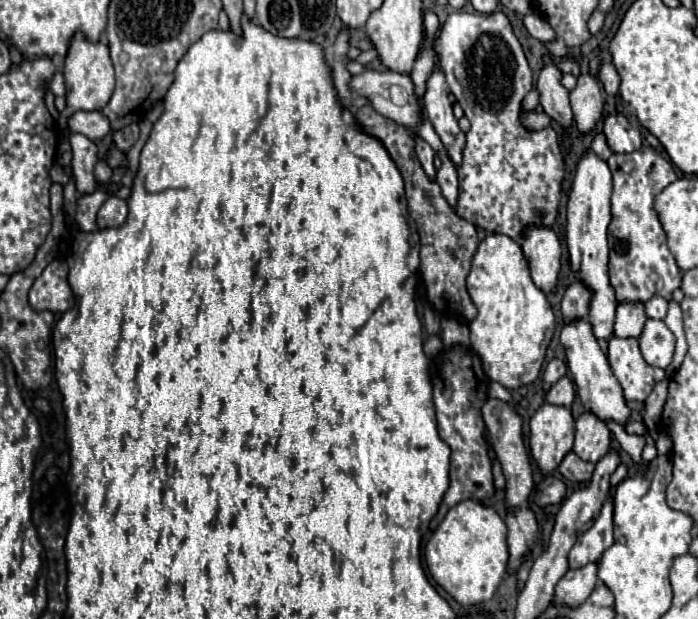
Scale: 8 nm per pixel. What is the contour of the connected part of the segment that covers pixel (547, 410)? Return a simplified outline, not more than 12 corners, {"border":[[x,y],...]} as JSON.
{"border":[[542,404],[530,420],[530,454],[542,474],[572,450],[568,408]]}

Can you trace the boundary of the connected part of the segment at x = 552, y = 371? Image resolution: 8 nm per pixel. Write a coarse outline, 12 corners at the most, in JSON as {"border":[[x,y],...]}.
{"border":[[552,360],[546,366],[544,392],[564,376],[562,360]]}

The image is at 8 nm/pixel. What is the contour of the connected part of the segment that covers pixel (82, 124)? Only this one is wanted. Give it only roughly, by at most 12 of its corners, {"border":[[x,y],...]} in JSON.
{"border":[[76,112],[70,132],[90,140],[110,134],[110,120],[100,112]]}

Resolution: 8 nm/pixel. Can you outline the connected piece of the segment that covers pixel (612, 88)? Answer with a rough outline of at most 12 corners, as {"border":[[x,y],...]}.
{"border":[[602,64],[598,72],[608,96],[618,94],[620,76],[612,64]]}

